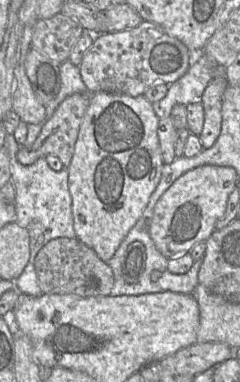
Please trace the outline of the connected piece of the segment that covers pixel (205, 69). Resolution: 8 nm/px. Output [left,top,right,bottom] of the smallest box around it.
[152,51,224,119]

